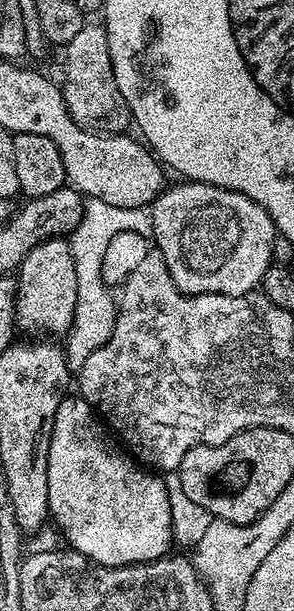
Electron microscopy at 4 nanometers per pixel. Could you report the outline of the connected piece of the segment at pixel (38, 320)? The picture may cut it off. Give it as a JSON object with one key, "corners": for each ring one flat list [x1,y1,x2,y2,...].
{"corners":[[53,237,39,243,27,259,23,259,17,270,17,329,25,335,68,334,73,328,77,284,75,283,75,263,69,250,68,240]]}

